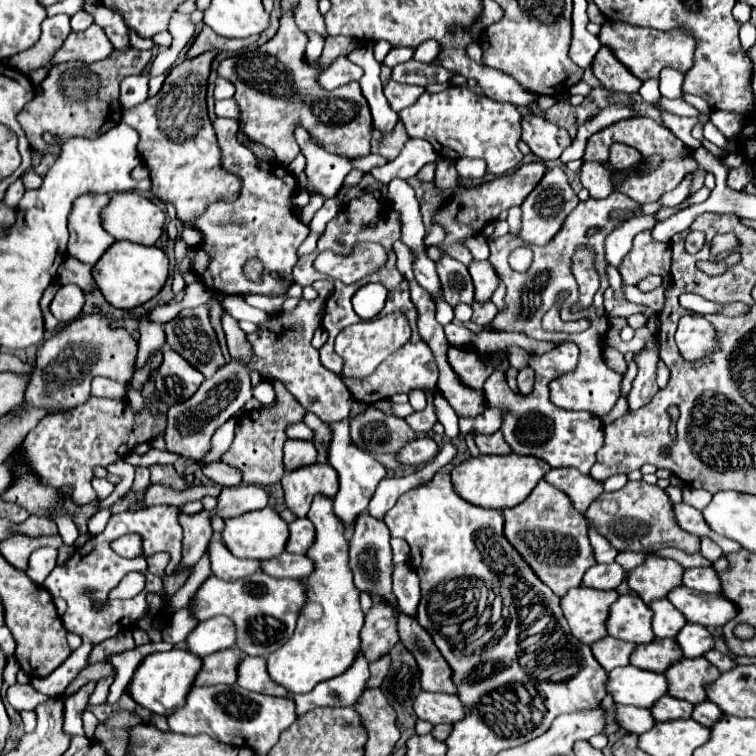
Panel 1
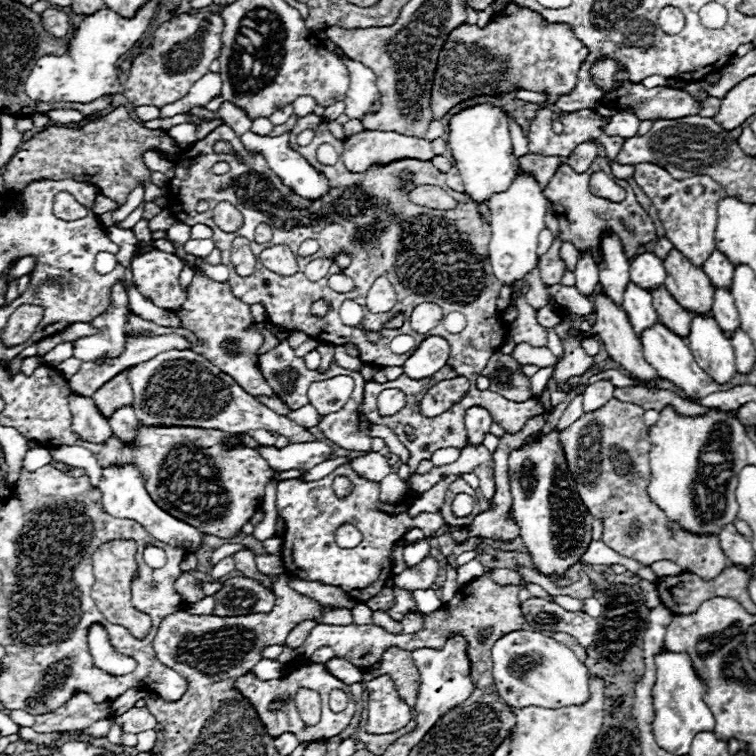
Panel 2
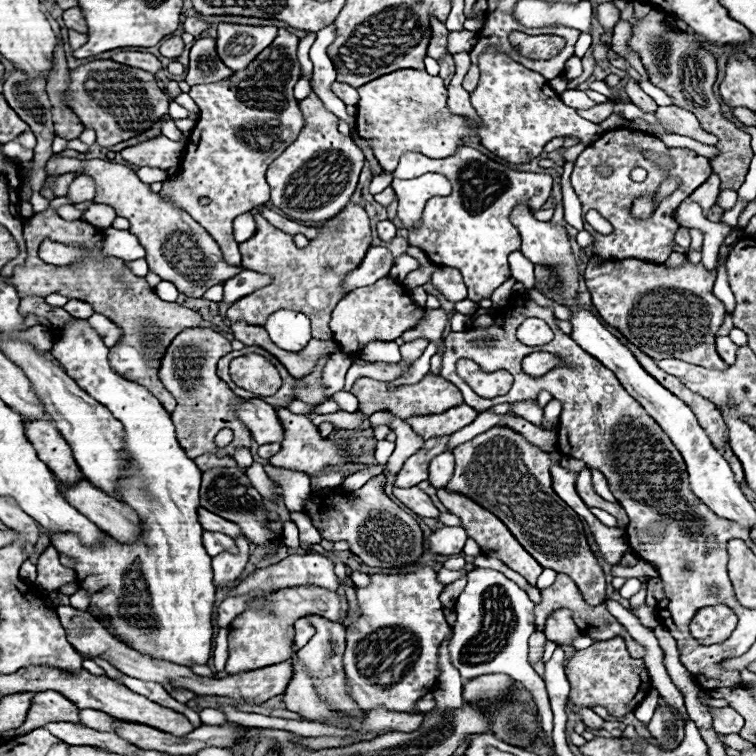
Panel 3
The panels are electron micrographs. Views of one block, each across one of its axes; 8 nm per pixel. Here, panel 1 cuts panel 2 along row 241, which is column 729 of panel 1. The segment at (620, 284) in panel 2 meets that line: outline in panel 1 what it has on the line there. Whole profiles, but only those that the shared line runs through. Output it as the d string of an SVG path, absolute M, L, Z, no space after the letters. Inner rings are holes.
M678 586L668 594L668 600L684 614L688 622L706 628L724 626L724 622L736 616L736 606L722 594L700 594L686 586Z

